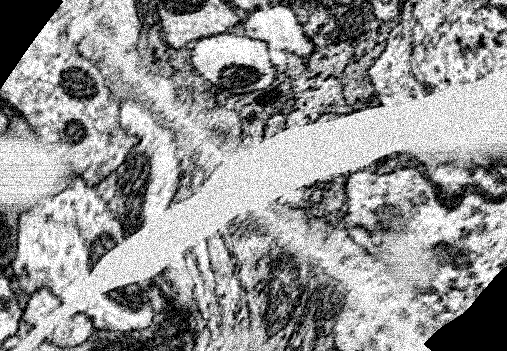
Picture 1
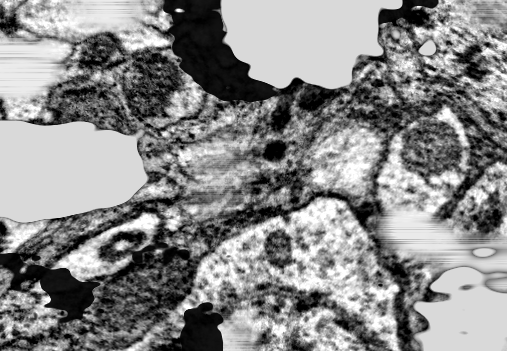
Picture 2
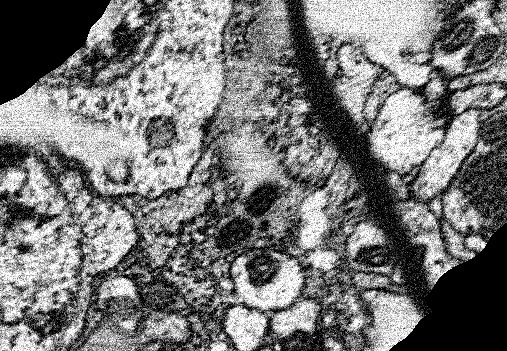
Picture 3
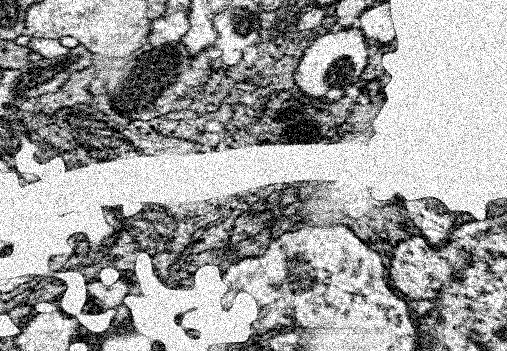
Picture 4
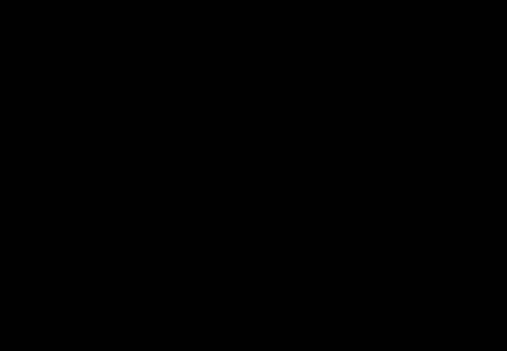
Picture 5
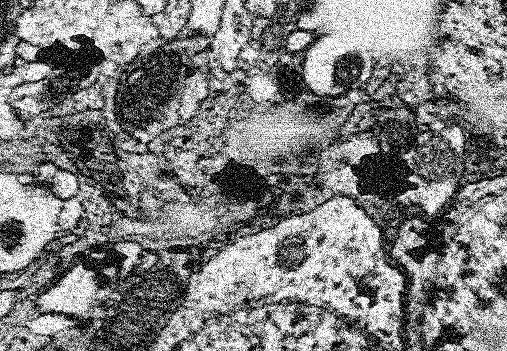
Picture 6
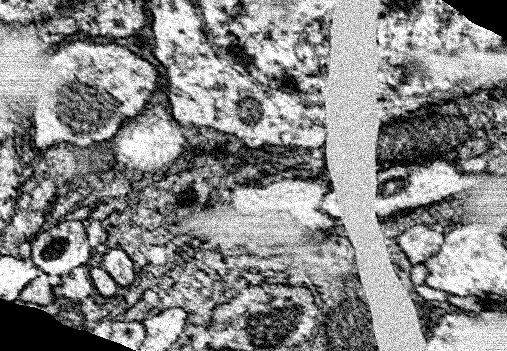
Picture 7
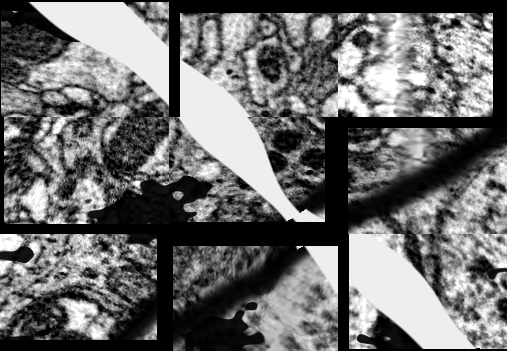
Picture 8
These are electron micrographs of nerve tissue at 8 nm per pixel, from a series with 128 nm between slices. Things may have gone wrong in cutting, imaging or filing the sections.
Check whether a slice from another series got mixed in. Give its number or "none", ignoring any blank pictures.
none

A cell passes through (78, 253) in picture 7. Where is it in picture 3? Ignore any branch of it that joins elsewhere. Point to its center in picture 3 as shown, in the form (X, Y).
(268, 279)

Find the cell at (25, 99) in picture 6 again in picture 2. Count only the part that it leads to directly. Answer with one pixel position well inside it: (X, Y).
(93, 57)

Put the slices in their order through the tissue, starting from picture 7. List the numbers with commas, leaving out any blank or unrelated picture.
7, 2, 6, 4, 8, 3, 1

